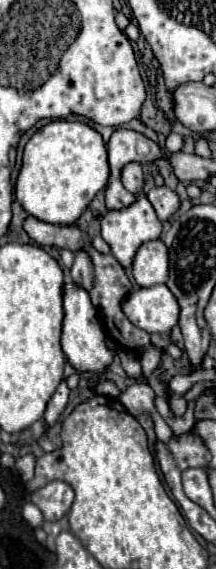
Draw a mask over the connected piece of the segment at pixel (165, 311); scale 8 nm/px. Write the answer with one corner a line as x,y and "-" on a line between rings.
156,284
150,288
132,288
122,300
122,312
134,326
152,334
170,332
178,324
180,308
172,292
164,284

